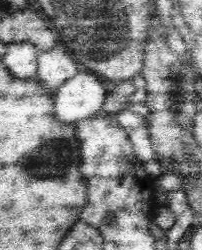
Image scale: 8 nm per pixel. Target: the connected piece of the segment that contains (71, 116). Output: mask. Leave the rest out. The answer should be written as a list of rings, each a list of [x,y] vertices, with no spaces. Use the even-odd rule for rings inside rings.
[[[78,72],[54,92],[55,116],[64,124],[77,124],[96,117],[109,90],[99,77],[89,72]]]

